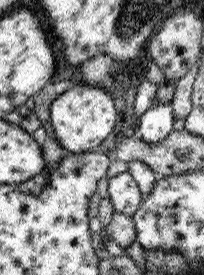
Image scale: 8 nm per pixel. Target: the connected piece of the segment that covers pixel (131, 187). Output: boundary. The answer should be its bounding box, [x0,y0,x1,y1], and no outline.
[108,171,144,216]

